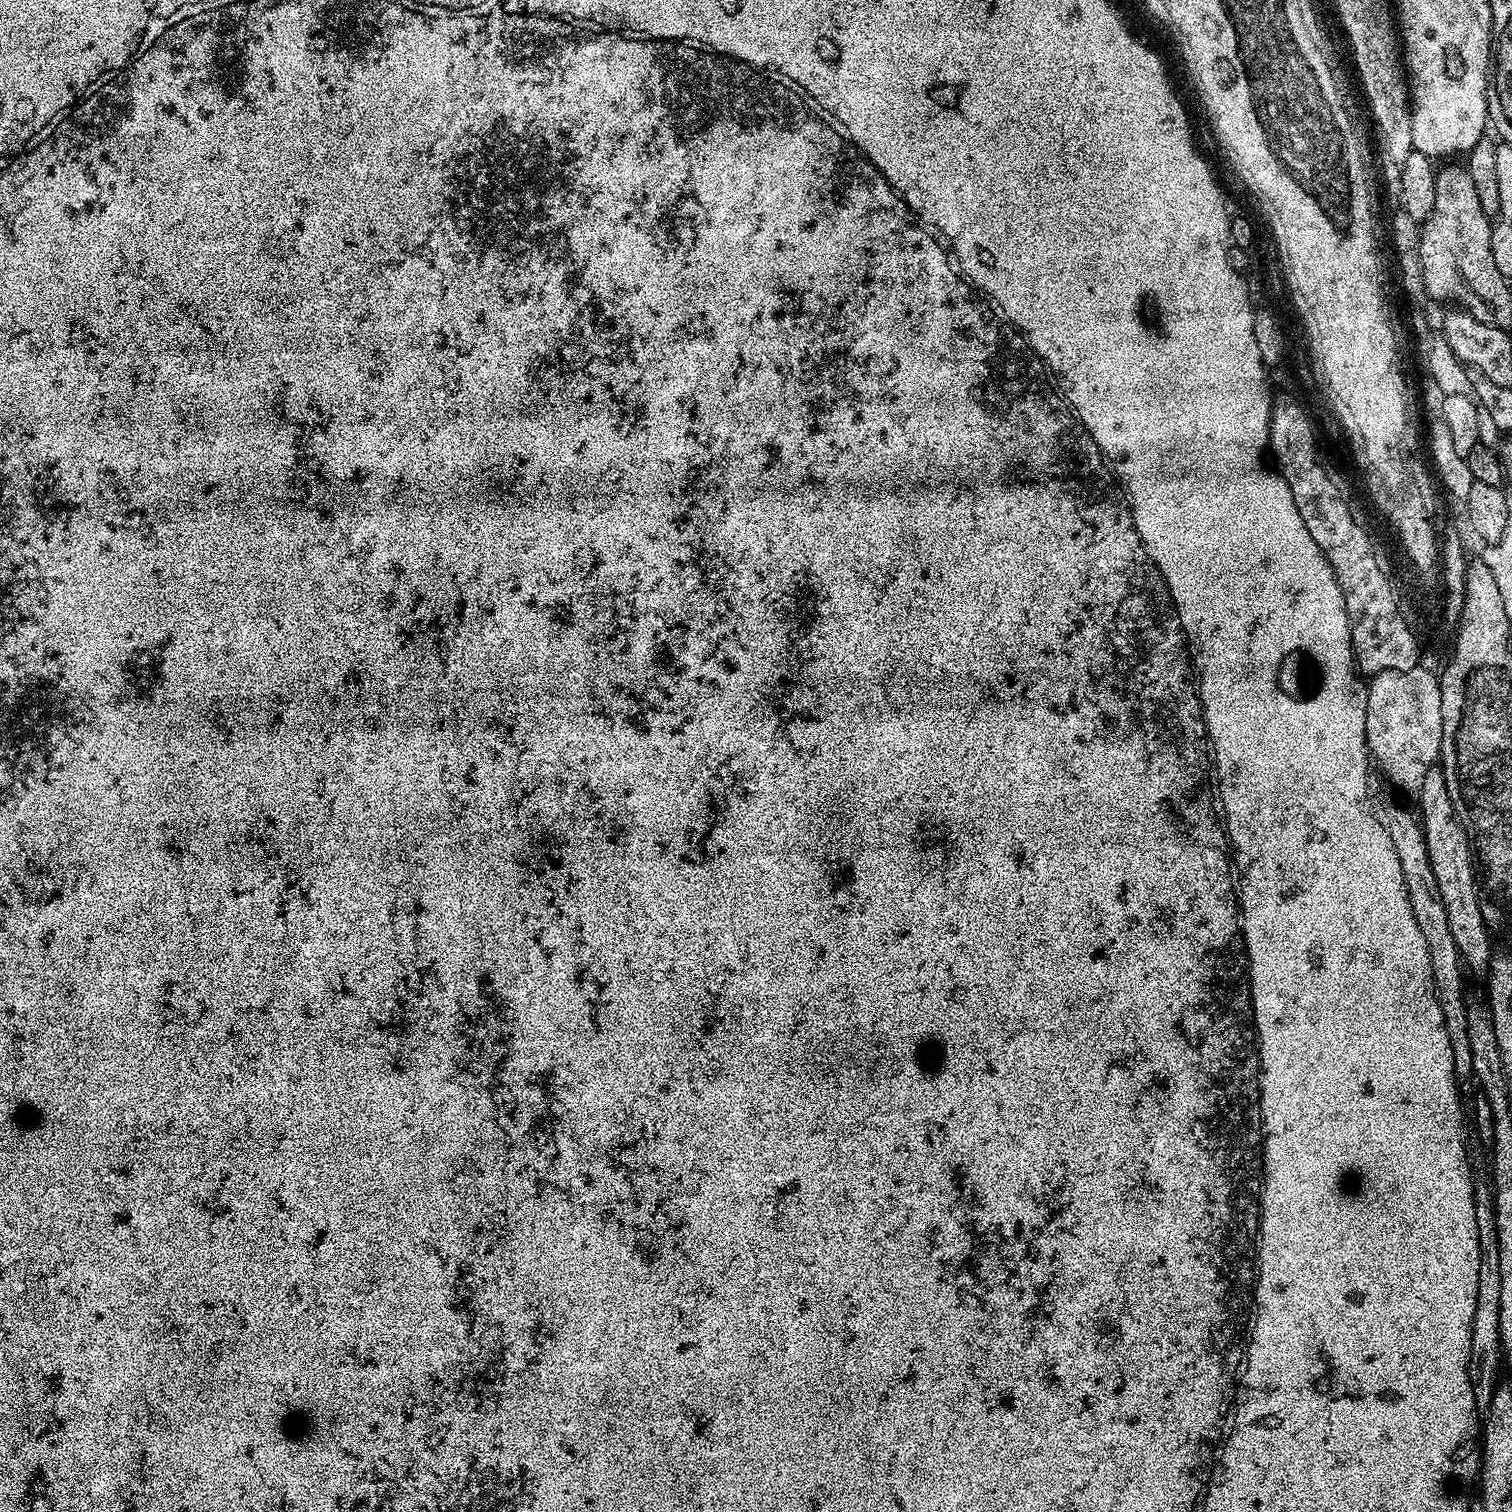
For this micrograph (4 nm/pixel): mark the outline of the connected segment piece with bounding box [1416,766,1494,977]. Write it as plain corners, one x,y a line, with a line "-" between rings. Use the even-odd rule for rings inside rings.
1433,766
1427,772
1416,799
1420,802
1418,814
1426,838
1427,857
1430,858
1434,880
1438,882
1438,891
1446,908
1447,921
1460,955
1460,963
1469,973
1472,971
1474,975
1483,977
1492,963
1494,947
1488,941
1490,929
1484,922
1472,850
1460,820
1455,816
1442,768

